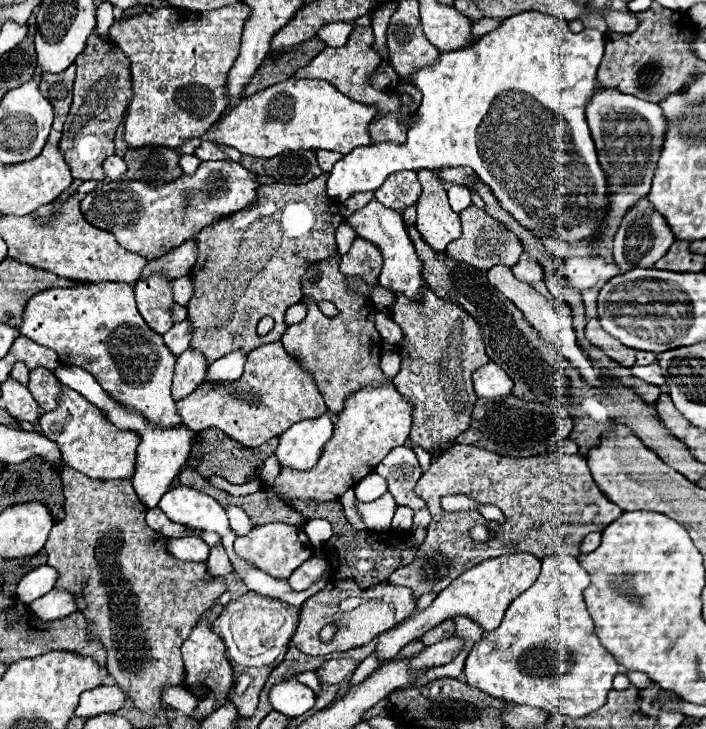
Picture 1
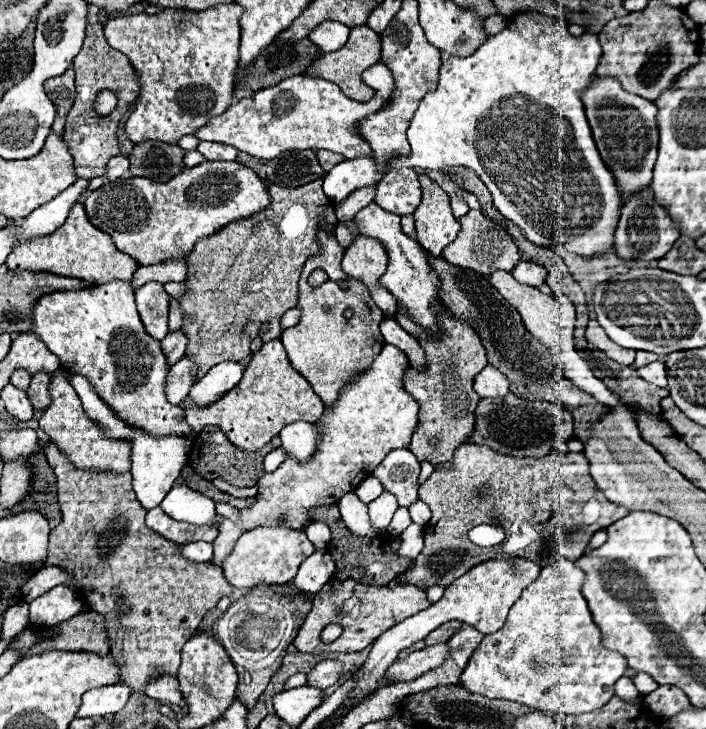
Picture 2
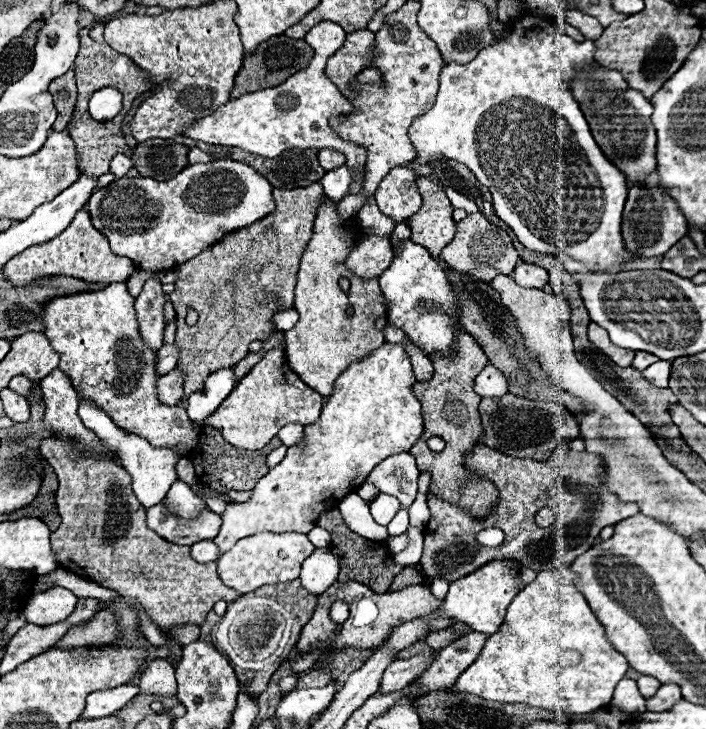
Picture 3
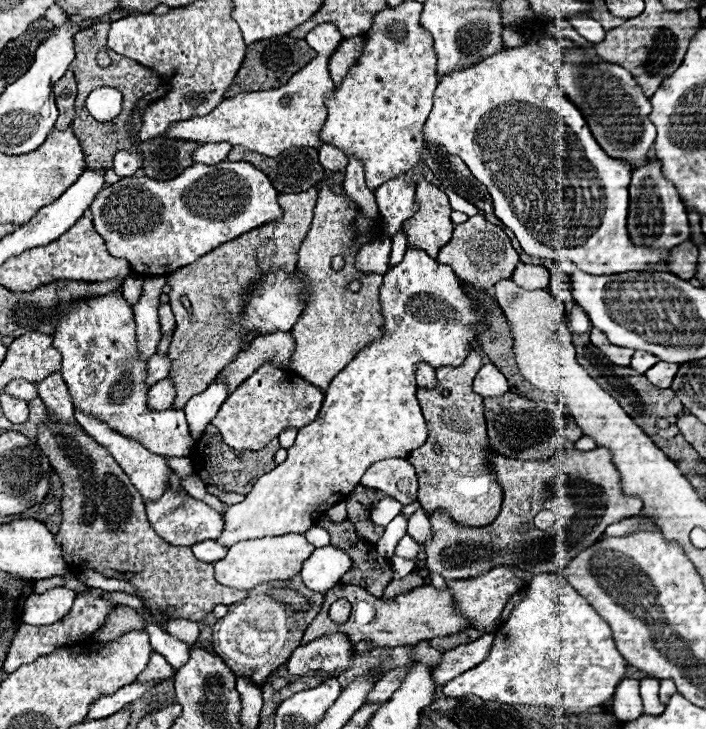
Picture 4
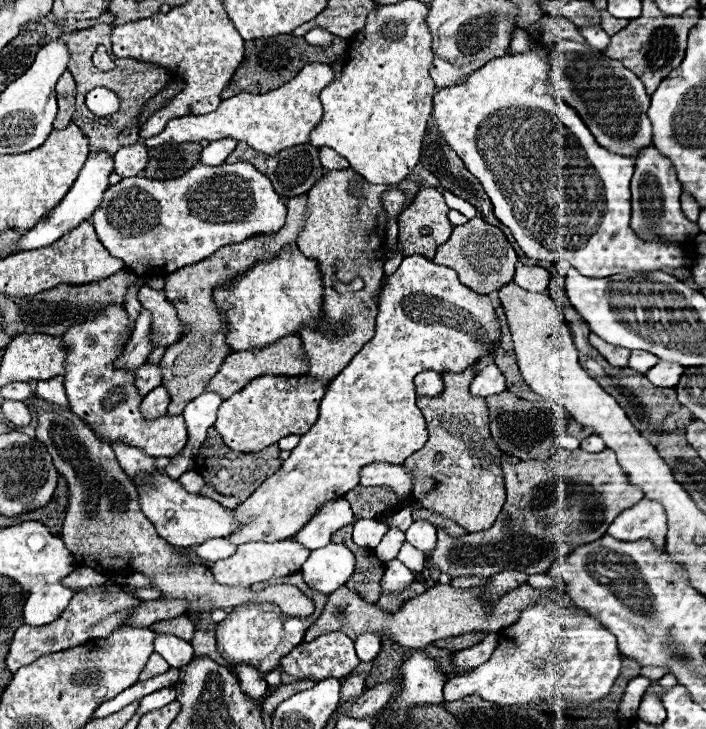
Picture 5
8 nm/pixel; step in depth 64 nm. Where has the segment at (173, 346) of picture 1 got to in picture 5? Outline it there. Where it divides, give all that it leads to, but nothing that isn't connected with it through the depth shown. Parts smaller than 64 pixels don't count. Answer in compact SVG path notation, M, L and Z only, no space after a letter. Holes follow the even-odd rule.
M140 366L134 372L134 384L138 388L140 396L146 396L148 392L152 392L156 386L160 386L162 382L162 374L160 374L160 366Z

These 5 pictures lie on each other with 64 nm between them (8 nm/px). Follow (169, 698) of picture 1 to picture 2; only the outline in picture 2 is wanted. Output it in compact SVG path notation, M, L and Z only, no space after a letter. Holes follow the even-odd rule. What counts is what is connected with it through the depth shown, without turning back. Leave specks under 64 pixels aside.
M156 674L146 686L144 686L144 694L150 698L156 698L160 702L168 702L168 704L176 704L180 708L186 708L186 702L180 694L178 688L178 680L170 674Z

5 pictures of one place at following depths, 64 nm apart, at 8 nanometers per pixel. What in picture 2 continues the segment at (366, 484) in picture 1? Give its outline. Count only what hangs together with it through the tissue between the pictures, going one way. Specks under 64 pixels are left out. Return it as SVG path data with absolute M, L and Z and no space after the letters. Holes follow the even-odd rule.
M366 478L364 482L360 482L360 486L356 488L356 494L358 494L358 498L362 500L362 502L372 502L372 500L376 500L380 494L384 492L384 488L380 486L380 482L376 480L376 478Z

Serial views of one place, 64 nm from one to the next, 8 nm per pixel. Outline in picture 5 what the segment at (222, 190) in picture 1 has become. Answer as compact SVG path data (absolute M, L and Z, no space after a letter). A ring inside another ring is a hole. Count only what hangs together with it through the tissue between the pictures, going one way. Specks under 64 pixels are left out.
M248 162L220 166L200 164L184 174L180 180L176 178L162 182L148 180L144 176L122 178L120 184L110 186L110 190L104 192L102 204L92 220L100 242L112 256L120 258L128 270L148 278L164 278L176 272L176 268L196 264L224 246L244 242L258 234L278 232L286 224L286 204L274 192L270 180Z

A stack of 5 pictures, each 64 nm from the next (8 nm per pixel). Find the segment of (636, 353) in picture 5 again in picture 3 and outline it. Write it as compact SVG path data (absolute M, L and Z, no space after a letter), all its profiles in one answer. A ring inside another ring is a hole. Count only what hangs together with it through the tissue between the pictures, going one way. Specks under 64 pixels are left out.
M636 351L636 356L634 356L634 362L632 362L632 368L636 368L636 370L646 370L652 362L656 362L658 358L654 356L654 354L648 354L648 352L644 351Z

